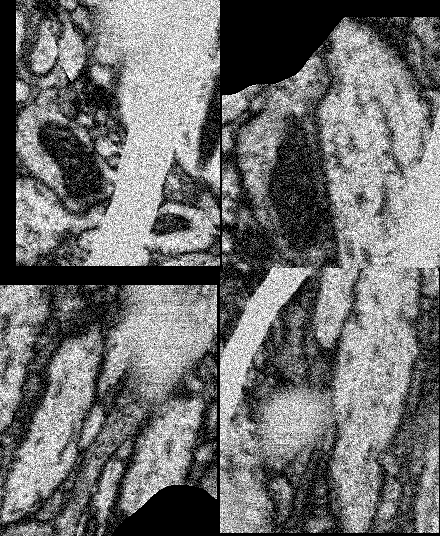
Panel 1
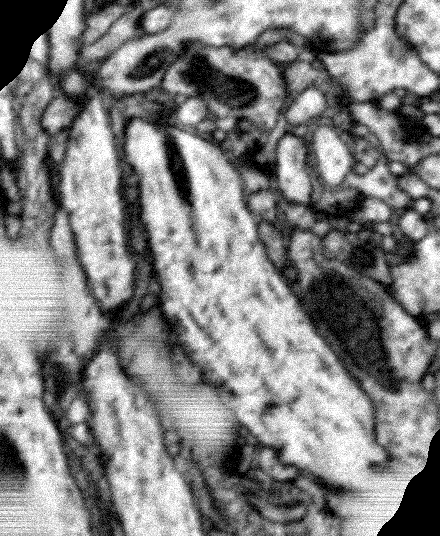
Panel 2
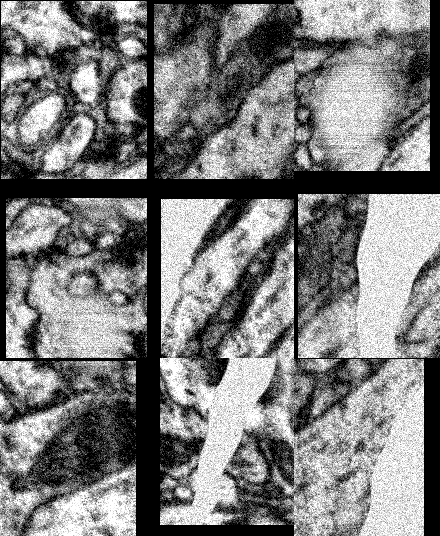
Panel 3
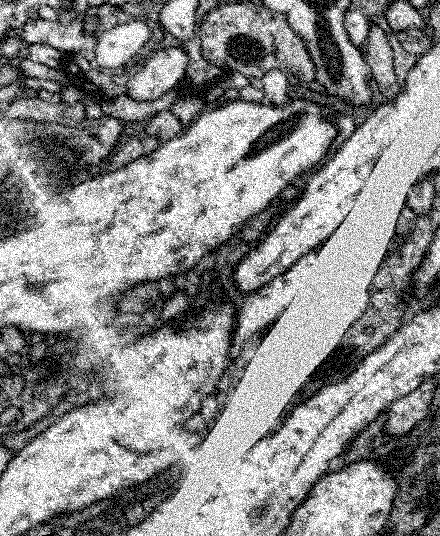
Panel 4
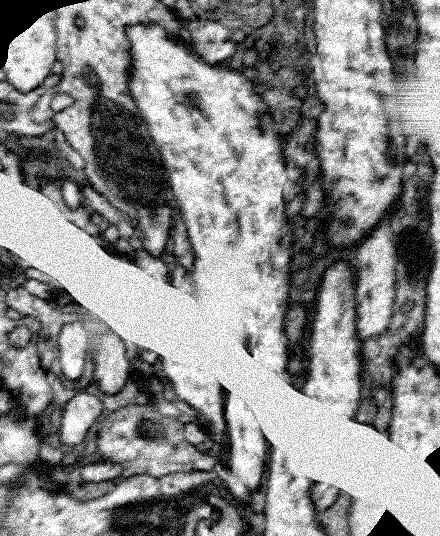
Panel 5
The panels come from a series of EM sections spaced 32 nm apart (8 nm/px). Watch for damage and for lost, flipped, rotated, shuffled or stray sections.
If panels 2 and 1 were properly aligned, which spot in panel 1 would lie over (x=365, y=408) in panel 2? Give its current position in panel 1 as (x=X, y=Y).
(x=326, y=112)

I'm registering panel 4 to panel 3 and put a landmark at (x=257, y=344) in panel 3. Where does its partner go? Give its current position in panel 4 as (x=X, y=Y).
(x=273, y=266)

